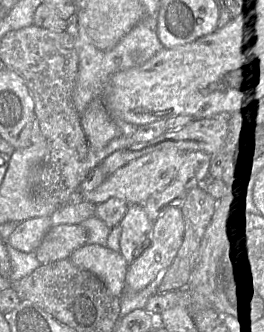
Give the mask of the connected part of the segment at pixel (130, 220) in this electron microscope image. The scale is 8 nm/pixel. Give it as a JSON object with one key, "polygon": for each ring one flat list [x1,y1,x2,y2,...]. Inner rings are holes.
{"polygon":[[131,204,120,221,122,233,120,237,120,253,128,264,138,257,148,245,152,225,141,204]]}

